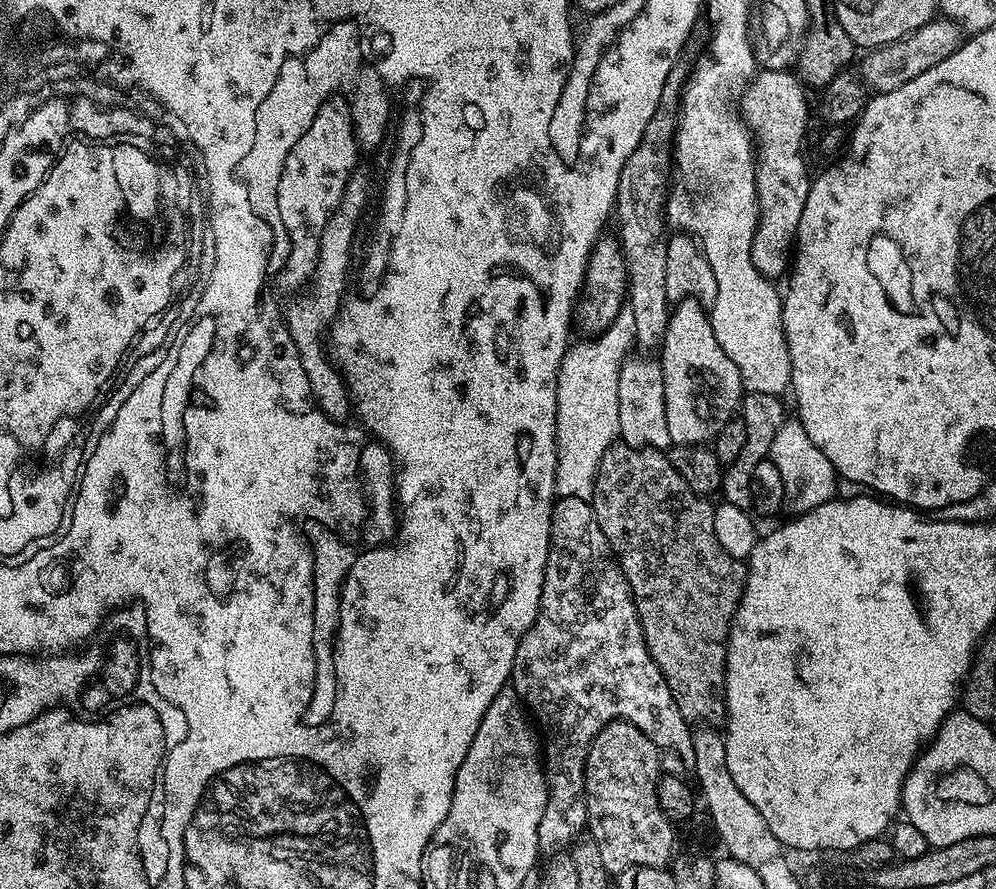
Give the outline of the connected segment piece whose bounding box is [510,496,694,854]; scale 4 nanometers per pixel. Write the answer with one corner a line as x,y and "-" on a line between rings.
562,496
552,505
552,529
550,530
548,557
546,558
546,570
544,571
538,614
530,626
530,630
526,630
526,634
520,639
520,645
514,658
510,684
511,687
522,693
523,703
530,709
531,715
535,719
536,716
540,719
541,729
539,728
539,731
542,733
542,759
544,771
548,778
548,801
546,802
546,810
542,814
542,822
538,826
541,853
552,854
557,850
567,849
585,831
588,822
588,806
582,799
585,795
584,763
588,757
588,745
592,743
593,738
598,734
598,730
602,730
602,726
606,726
612,720
617,719
617,717
621,720
631,720
636,723
638,730
645,732
658,746
671,746
681,761
691,762
694,758
694,746
692,745
692,732
690,731
689,721
682,718
682,714
678,710
678,702
674,702
674,694
670,690
662,670
658,670
658,666
646,646
640,619
636,613
636,602
632,589
629,588
626,578
622,574
620,563
618,563
616,555
612,552
612,547
606,538
606,534
602,534
602,526
598,526
598,518
594,514
591,503
582,498

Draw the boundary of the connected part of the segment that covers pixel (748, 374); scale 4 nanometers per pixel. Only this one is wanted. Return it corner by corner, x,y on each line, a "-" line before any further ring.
712,248
712,252
703,253
710,262
710,270
714,270
714,282
718,282
716,300
710,305
712,329
718,338
718,346
722,346
730,362
738,366
740,377
748,392
775,396
784,394
784,391
787,393
792,382
792,363
782,326
784,306
781,289
776,289
777,285
771,279
758,272
751,261
751,252
732,252
732,248

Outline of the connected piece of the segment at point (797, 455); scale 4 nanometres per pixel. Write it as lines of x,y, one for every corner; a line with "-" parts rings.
784,423
778,434
774,434
774,442
768,454
774,466
778,466
778,474
782,474
786,508
787,511
792,511
789,513
809,512
837,495
838,477
835,466
830,458
826,458
826,454
822,454
822,450
818,450
818,446
814,446
814,442
810,442
810,434
806,434
800,423

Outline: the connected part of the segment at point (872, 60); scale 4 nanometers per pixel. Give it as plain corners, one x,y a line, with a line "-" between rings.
934,18
929,24
924,24
916,32
906,34
889,44
883,44
880,48
871,49
868,56
858,67
858,75
865,85
873,93
898,90
898,86
906,86
918,74
926,74
930,66
938,66
950,54
954,54
962,43
962,29
960,25
947,18

